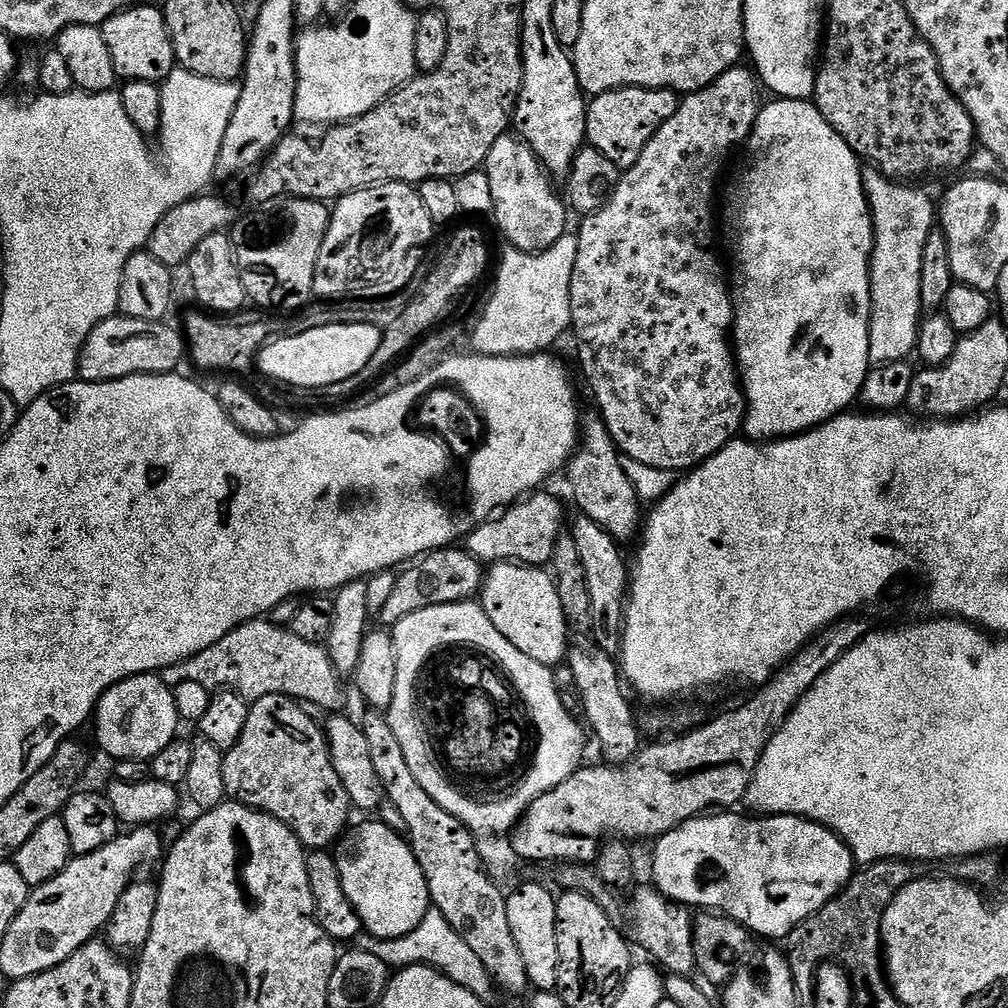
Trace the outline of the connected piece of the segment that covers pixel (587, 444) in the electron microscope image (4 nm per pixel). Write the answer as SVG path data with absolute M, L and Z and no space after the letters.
M599 414L583 417L582 439L575 456L566 465L567 472L572 483L572 496L587 519L602 526L602 530L606 530L606 534L613 536L617 542L637 539L642 528L642 501L630 478L626 478L626 470L622 470L621 453Z

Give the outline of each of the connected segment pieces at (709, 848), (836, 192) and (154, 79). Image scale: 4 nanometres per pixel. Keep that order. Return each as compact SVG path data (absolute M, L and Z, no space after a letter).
M705 814L698 816L695 820L687 820L682 826L670 830L666 835L659 837L655 841L656 853L652 856L652 876L656 879L653 880L654 887L667 900L671 900L674 904L687 906L692 910L707 910L712 914L728 916L757 937L765 936L768 940L783 941L802 921L810 918L818 910L822 910L822 906L826 906L829 900L836 899L838 893L851 882L851 878L854 875L852 852L844 845L843 840L828 828L823 828L822 825L816 824L812 820L806 820L803 816L770 816L767 818L752 818L756 820L747 820L744 816L728 815L732 814Z
M779 98L765 103L752 127L752 133L746 141L748 161L740 172L740 177L732 184L728 192L728 201L724 212L728 215L728 228L736 235L736 249L732 252L730 264L730 291L734 305L732 318L731 343L734 345L734 359L738 365L740 383L744 389L743 435L752 442L771 442L825 424L834 416L839 416L860 395L864 379L870 367L870 318L872 317L872 212L868 208L868 196L864 193L864 172L862 161L853 148L846 143L822 118L812 100L781 100Z
M143 4L114 14L103 24L102 31L106 47L110 50L110 59L114 61L114 70L121 81L137 80L163 85L164 79L178 66L174 46L166 30L163 11Z

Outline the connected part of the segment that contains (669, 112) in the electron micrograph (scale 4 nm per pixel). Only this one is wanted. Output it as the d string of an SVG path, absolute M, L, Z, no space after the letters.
M615 88L591 97L586 104L584 135L587 143L594 150L598 150L598 154L610 158L610 162L614 162L614 166L622 170L634 166L634 162L642 158L642 150L646 150L646 142L650 142L650 138L654 138L654 134L658 134L658 130L662 130L662 126L670 122L670 118L674 118L680 102L681 97L668 88Z

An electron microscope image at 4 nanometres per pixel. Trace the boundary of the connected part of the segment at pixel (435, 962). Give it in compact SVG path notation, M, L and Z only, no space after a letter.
M429 907L426 918L422 918L422 922L418 922L418 926L404 937L383 940L380 937L364 934L359 937L358 948L359 951L374 954L374 958L382 958L382 962L392 970L427 964L429 968L441 972L458 986L470 990L470 994L474 994L479 1000L491 1001L494 983L490 974L487 973L481 959L466 946L465 939L450 926L442 916L442 911L436 907Z

